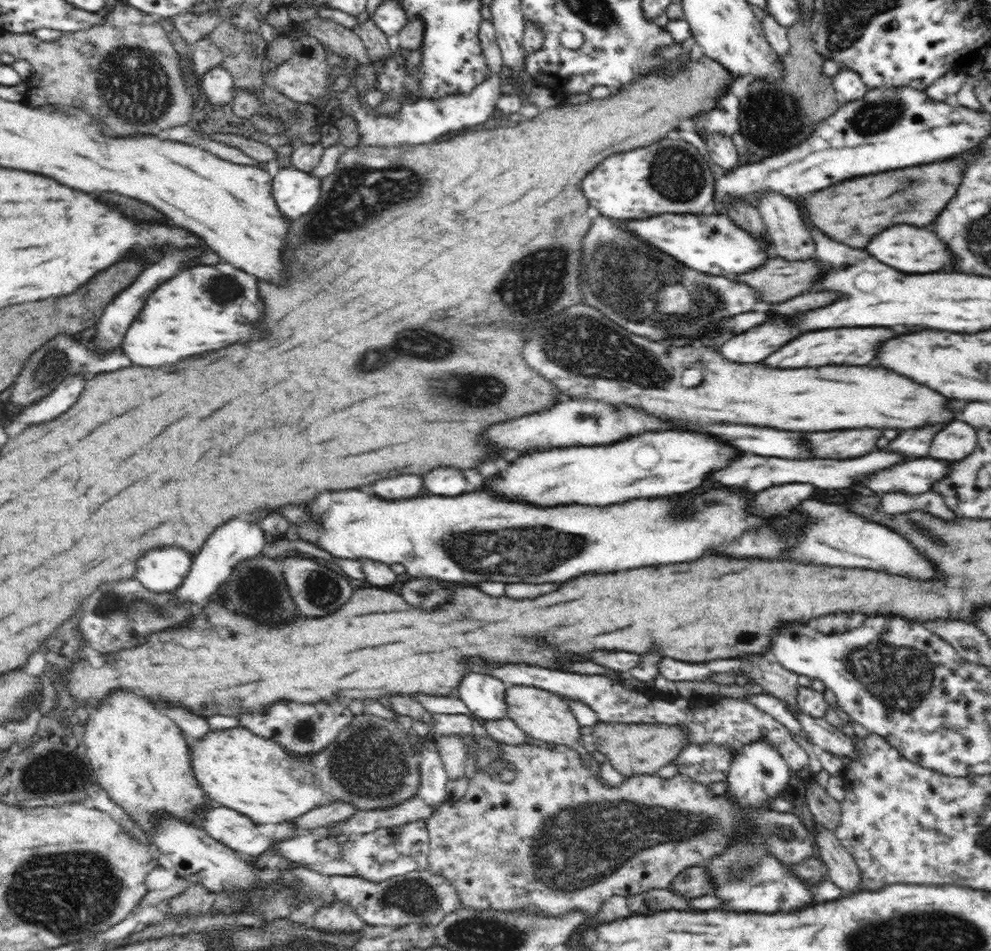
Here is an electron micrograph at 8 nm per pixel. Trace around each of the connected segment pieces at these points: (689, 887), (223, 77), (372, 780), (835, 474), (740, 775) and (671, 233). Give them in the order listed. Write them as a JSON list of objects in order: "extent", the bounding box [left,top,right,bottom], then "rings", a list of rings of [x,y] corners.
[{"extent":[670,866,716,899],"rings":[[[694,866],[694,868],[686,868],[686,870],[678,872],[672,880],[670,890],[687,899],[700,898],[700,896],[716,893],[712,877],[708,875],[704,866]]]},{"extent":[202,66,237,106],"rings":[[[216,66],[202,76],[202,90],[209,102],[224,106],[230,105],[234,100],[237,88],[234,86],[232,75],[224,67]]]},{"extent":[189,714,420,824],"rings":[[[374,714],[356,716],[350,722],[348,732],[342,732],[336,744],[314,758],[288,756],[278,744],[270,744],[270,740],[258,738],[244,728],[207,732],[200,740],[189,740],[191,767],[199,787],[213,804],[240,812],[256,824],[290,821],[316,806],[333,803],[334,798],[354,804],[362,810],[390,808],[407,798],[416,797],[420,786],[420,752],[415,753],[406,739],[406,733],[412,731],[412,722],[412,717],[399,714],[396,721],[388,721]]]},{"extent":[712,452,906,490],"rings":[[[870,452],[866,456],[854,458],[854,460],[782,460],[782,458],[764,458],[764,456],[740,456],[730,464],[730,468],[724,468],[722,472],[716,472],[712,476],[712,482],[718,482],[722,486],[738,486],[748,490],[766,490],[770,486],[780,484],[792,484],[792,482],[808,482],[816,488],[850,488],[858,482],[862,482],[866,476],[872,476],[874,472],[880,472],[884,468],[902,464],[906,456],[894,454],[894,452]]]},{"extent":[726,739,790,811],"rings":[[[762,739],[746,744],[740,752],[737,752],[730,764],[730,770],[726,774],[728,784],[727,794],[730,801],[734,801],[734,807],[738,811],[765,811],[768,808],[767,801],[782,796],[783,790],[790,778],[790,768],[784,758],[772,743]]]},{"extent":[618,213,770,274],"rings":[[[668,213],[648,220],[620,220],[618,223],[630,233],[638,234],[636,237],[656,246],[658,250],[674,256],[688,268],[706,274],[744,274],[760,268],[770,258],[768,242],[760,242],[756,237],[750,236],[750,233],[740,228],[728,214],[682,216]]]}]

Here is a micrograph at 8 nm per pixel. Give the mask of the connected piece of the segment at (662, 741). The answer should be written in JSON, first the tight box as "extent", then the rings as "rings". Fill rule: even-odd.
{"extent":[592,721,688,778],"rings":[[[598,721],[592,727],[592,742],[601,757],[609,762],[626,778],[634,775],[656,775],[662,766],[666,766],[682,753],[688,739],[680,727],[667,724],[624,724]]]}

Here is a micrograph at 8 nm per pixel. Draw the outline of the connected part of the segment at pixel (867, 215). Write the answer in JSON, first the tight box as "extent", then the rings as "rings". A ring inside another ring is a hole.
{"extent":[797,150,974,248],"rings":[[[970,150],[946,162],[922,164],[914,168],[890,170],[844,180],[842,184],[834,184],[820,192],[816,191],[812,198],[806,196],[808,202],[797,206],[800,210],[806,208],[810,222],[832,240],[838,240],[852,248],[866,248],[876,234],[894,224],[912,224],[912,226],[932,224],[946,208],[946,204],[956,196],[966,164],[972,158],[974,152]]]}

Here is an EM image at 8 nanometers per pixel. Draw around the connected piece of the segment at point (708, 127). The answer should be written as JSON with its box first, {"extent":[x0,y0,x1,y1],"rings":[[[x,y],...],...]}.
{"extent":[696,90,740,137],"rings":[[[728,90],[720,100],[718,100],[718,108],[714,108],[714,112],[702,116],[700,120],[696,120],[696,128],[702,134],[724,134],[732,137],[733,134],[739,133],[739,114],[740,103],[738,98]]]}

